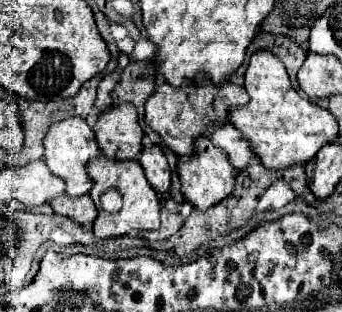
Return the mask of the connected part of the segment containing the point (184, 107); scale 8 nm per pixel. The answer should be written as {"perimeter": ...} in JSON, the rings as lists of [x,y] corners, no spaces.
{"perimeter":[[[205,74],[191,82],[183,82],[183,86],[161,84],[145,102],[145,122],[163,138],[163,142],[177,154],[189,156],[193,152],[193,140],[197,136],[209,136],[209,126],[215,122],[225,122],[231,106],[243,106],[249,102],[249,94],[243,86],[223,82],[215,86]]]}

